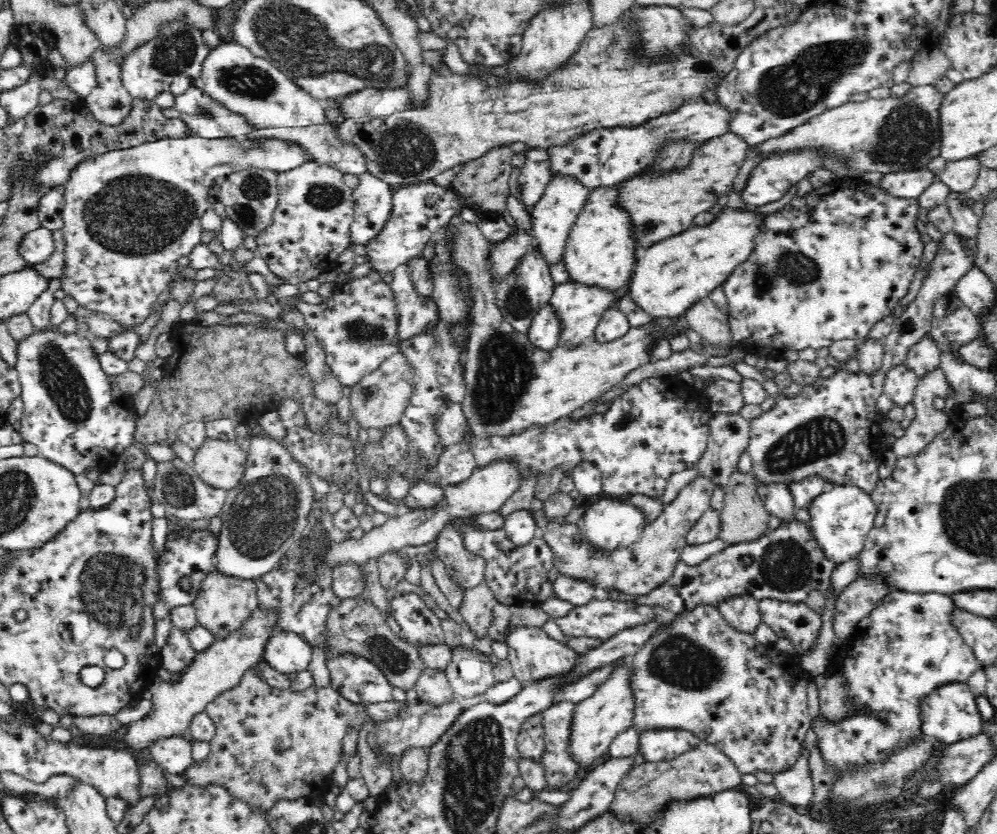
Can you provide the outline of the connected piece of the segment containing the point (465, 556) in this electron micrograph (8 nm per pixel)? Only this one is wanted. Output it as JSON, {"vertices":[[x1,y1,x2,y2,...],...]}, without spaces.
{"vertices":[[447,523,436,537,436,548,432,554,436,554,436,558,446,567,446,574,463,590,484,581,484,557,469,553,464,548,461,534,451,524]]}

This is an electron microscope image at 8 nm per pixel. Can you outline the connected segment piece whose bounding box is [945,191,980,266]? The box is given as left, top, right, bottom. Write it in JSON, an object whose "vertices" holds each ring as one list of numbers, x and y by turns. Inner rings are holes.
{"vertices":[[950,192,945,201,950,207,950,213,954,217,953,233,963,240,965,250,967,250,968,259,974,266,976,254,978,254,978,233,980,217,977,217,972,209,965,204,965,195,958,192]]}

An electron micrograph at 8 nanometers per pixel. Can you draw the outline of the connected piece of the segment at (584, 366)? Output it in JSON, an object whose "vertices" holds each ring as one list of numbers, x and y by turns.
{"vertices":[[459,212,454,214,446,228,453,234,453,261,467,280,469,300,471,300,471,336,464,356,466,391,461,406,467,425,472,427,472,433,478,439,494,433,498,435,519,433,534,423,543,425,572,414,588,402,612,390,616,384,620,384,624,378,627,378,632,370,654,364,656,359,653,358,653,349,657,341,669,339,685,327,686,320,683,315,657,318,639,328,630,328,625,336,610,343,602,344,591,340,580,346,559,345,554,350,543,350,530,341,527,331,518,331,510,321,506,321,498,307,496,282,494,282,492,257,490,257,492,242,484,236,482,229,476,225,476,222,464,220]]}

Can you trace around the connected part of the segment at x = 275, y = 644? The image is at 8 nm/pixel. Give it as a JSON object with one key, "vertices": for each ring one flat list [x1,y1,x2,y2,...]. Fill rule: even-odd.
{"vertices":[[278,630,266,644,263,660,278,672,298,673,310,666,312,648,300,633]]}

